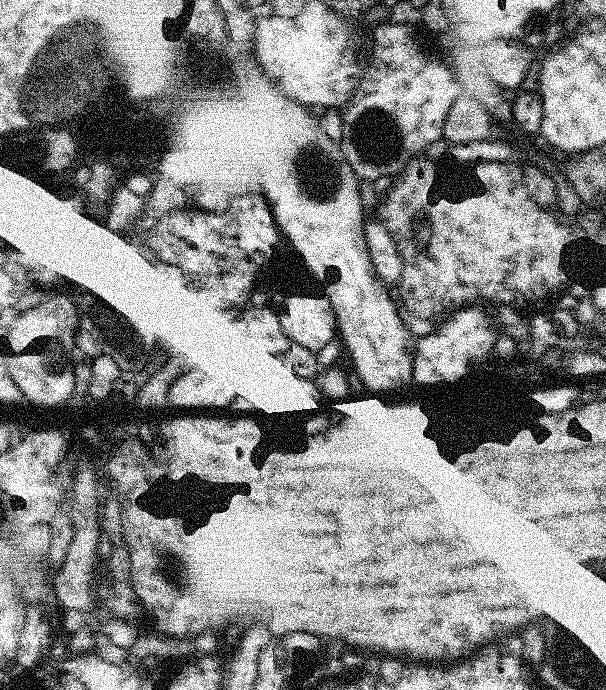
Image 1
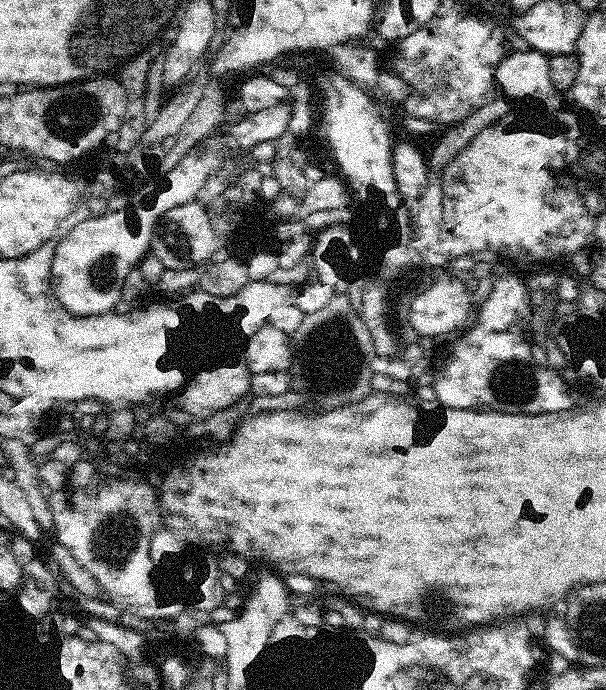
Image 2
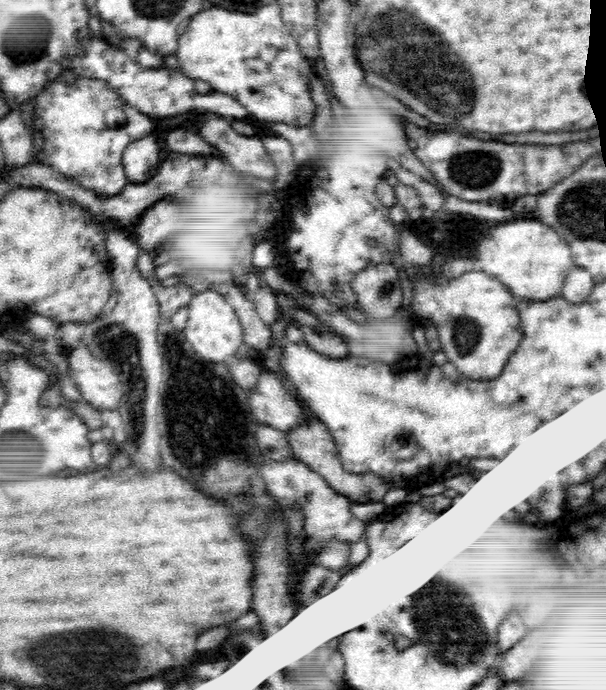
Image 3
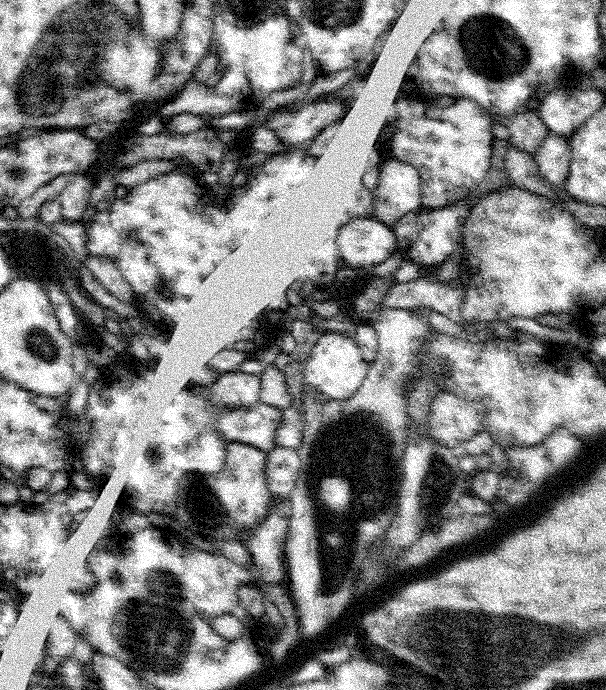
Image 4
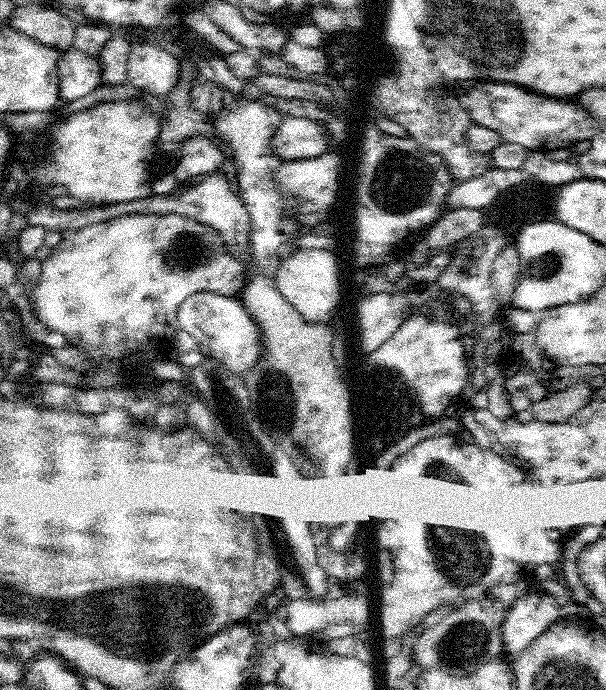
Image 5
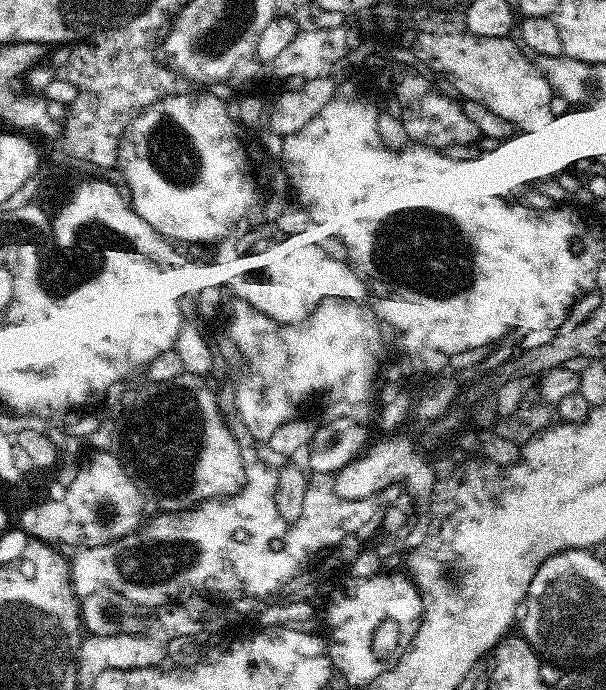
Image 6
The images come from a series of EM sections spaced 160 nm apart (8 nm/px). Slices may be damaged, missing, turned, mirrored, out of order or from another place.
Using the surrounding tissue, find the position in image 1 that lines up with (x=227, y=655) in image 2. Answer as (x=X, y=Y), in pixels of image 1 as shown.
(x=217, y=685)

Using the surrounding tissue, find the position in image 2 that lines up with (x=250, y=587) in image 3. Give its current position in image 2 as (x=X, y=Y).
(x=288, y=534)

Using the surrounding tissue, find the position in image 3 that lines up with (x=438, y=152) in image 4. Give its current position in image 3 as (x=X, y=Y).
(x=94, y=141)

